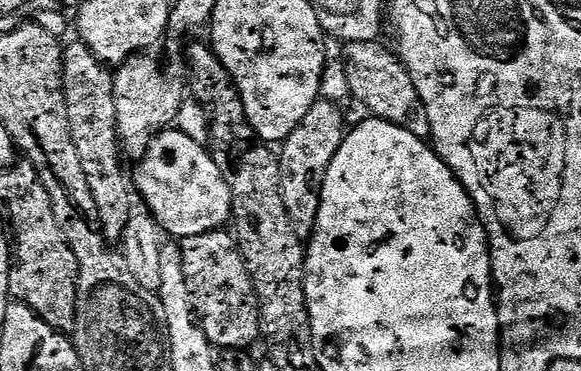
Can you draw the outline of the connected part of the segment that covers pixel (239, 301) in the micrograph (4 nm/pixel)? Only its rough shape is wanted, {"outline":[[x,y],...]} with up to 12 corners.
{"outline":[[226,229],[181,240],[211,347],[259,342],[258,294]]}

